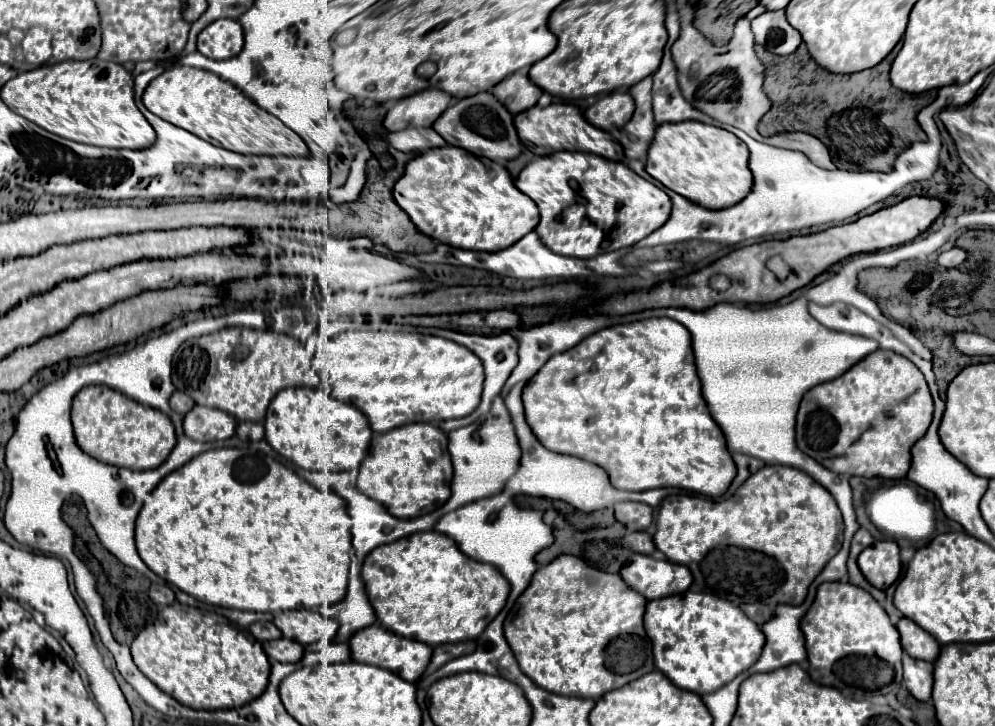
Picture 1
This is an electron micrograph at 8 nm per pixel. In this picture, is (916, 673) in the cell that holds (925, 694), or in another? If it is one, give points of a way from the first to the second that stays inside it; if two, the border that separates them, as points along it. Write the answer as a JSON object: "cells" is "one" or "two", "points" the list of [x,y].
{"cells":"one","points":[[921,693]]}

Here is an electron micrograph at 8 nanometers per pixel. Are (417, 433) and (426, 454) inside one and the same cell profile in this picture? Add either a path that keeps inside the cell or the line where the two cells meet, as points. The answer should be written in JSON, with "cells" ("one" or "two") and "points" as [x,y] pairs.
{"cells":"one","points":[[427,454]]}

